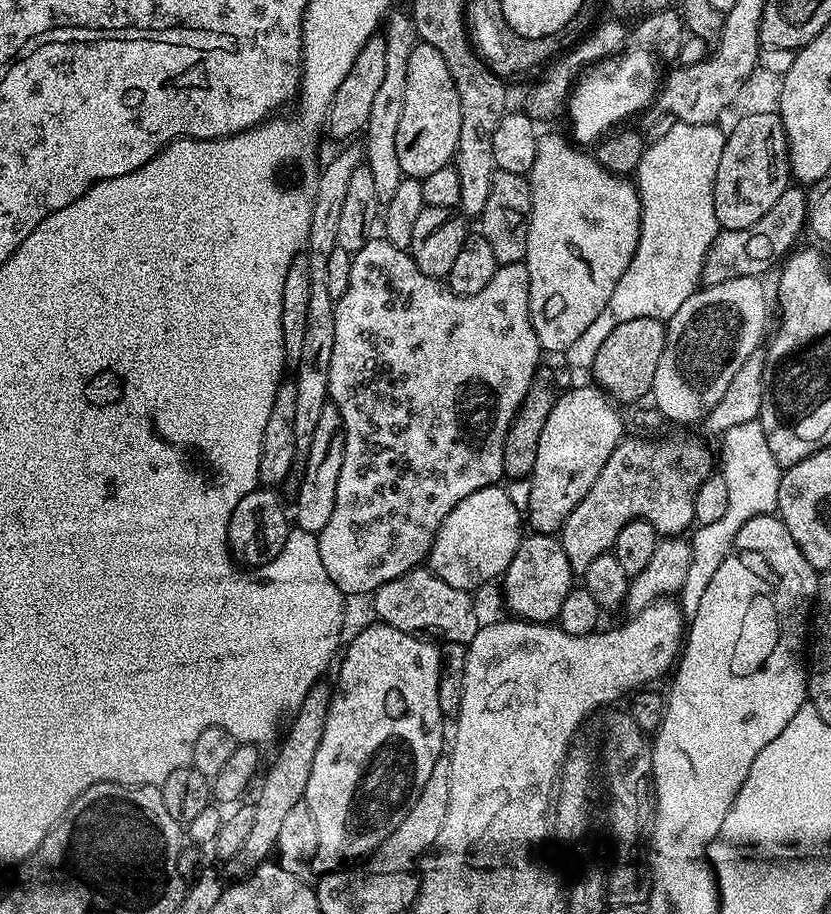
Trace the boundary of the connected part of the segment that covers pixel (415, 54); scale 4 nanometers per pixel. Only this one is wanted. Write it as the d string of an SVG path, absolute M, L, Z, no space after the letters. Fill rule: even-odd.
M417 42L414 50L410 50L410 62L406 62L406 99L402 102L402 118L398 121L398 166L402 166L405 177L421 181L425 176L434 174L434 170L442 170L442 166L452 164L458 146L458 130L461 127L462 106L458 106L458 90L454 86L454 78L450 78L450 69L446 67L442 54L438 54L438 50L434 50L434 46Z

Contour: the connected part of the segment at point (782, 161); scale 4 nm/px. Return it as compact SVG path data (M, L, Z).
M777 113L753 114L750 117L739 117L735 121L736 124L726 132L726 146L722 146L722 162L718 162L718 174L714 182L714 214L718 218L721 229L729 228L730 230L742 230L754 226L754 222L758 222L758 218L762 218L762 214L766 214L770 210L770 206L774 206L774 202L778 202L778 198L782 198L782 194L790 187L790 169L788 166L788 139L784 133L784 124L780 120Z

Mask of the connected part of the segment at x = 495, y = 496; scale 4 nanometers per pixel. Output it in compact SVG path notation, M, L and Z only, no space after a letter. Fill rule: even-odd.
M504 486L474 490L470 498L462 498L442 522L432 543L430 571L458 586L458 590L476 590L487 580L503 577L522 539L522 512L508 497Z

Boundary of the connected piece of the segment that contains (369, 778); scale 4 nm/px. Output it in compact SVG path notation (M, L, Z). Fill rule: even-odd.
M371 622L352 641L347 641L346 647L343 649L342 655L338 660L338 668L340 664L340 673L337 674L336 680L334 679L334 691L332 693L332 701L330 702L330 710L326 714L326 730L322 730L322 742L318 742L318 754L314 754L314 767L310 770L310 782L306 782L306 794L304 795L304 801L306 806L310 810L311 817L314 818L314 826L318 832L318 853L323 856L337 856L340 860L352 860L348 862L356 862L359 856L371 857L375 853L376 849L380 845L386 842L386 838L390 838L390 834L394 834L394 830L398 826L402 826L402 818L406 818L406 814L410 814L414 802L418 802L418 794L422 794L422 786L426 786L426 782L430 778L430 774L434 770L434 762L438 762L438 758L445 751L446 740L444 744L444 724L446 724L446 718L440 713L440 707L438 706L438 678L440 677L440 661L442 659L442 652L439 647L433 641L425 640L419 636L411 636L406 634L402 630L394 630L394 626L389 624L382 624L379 622Z

